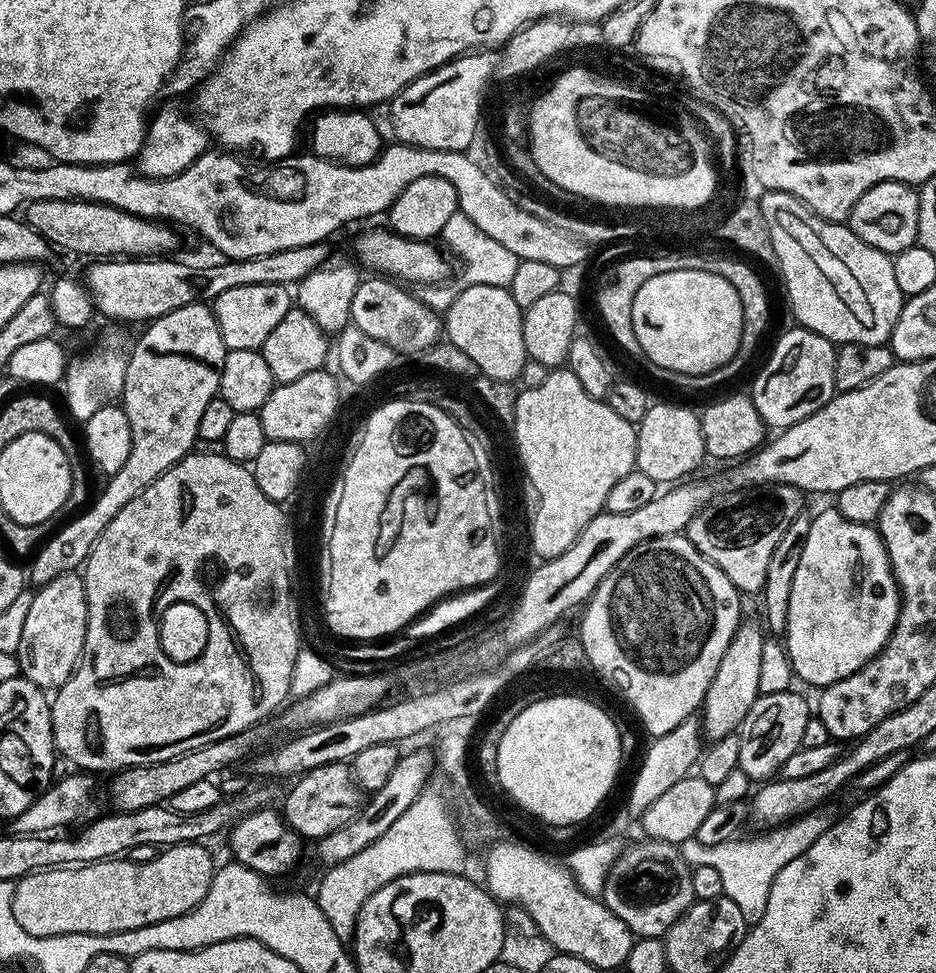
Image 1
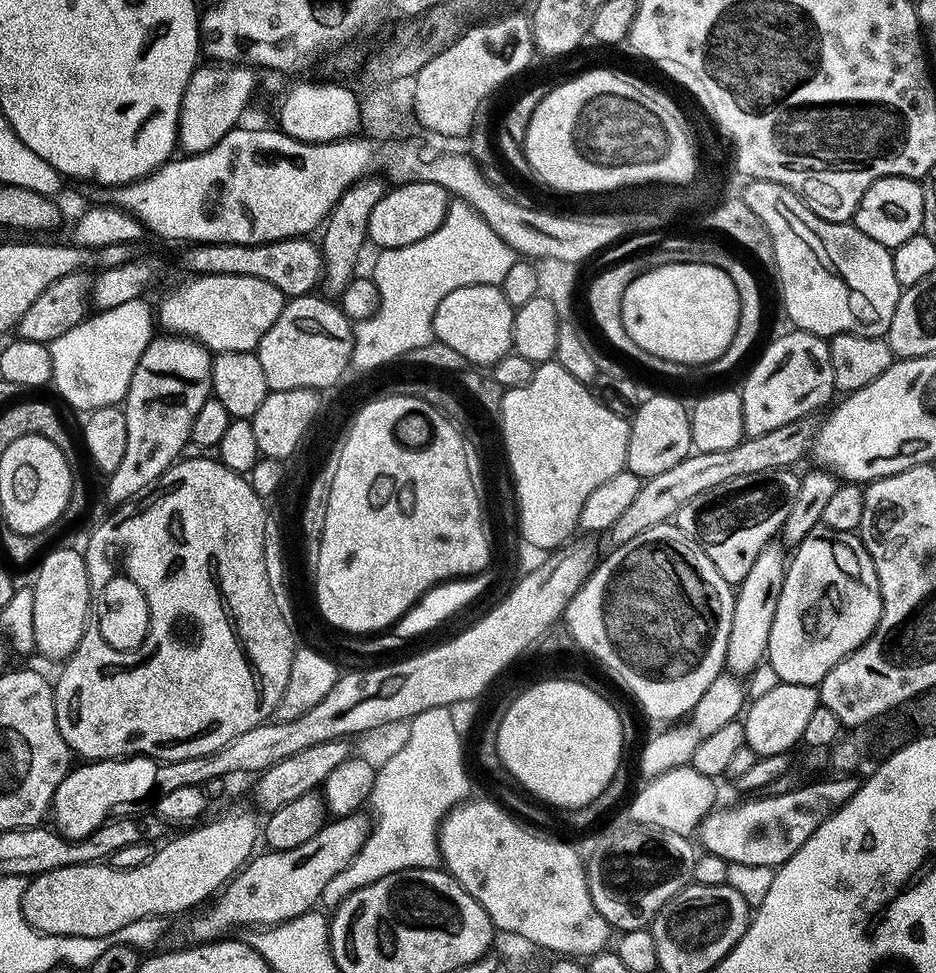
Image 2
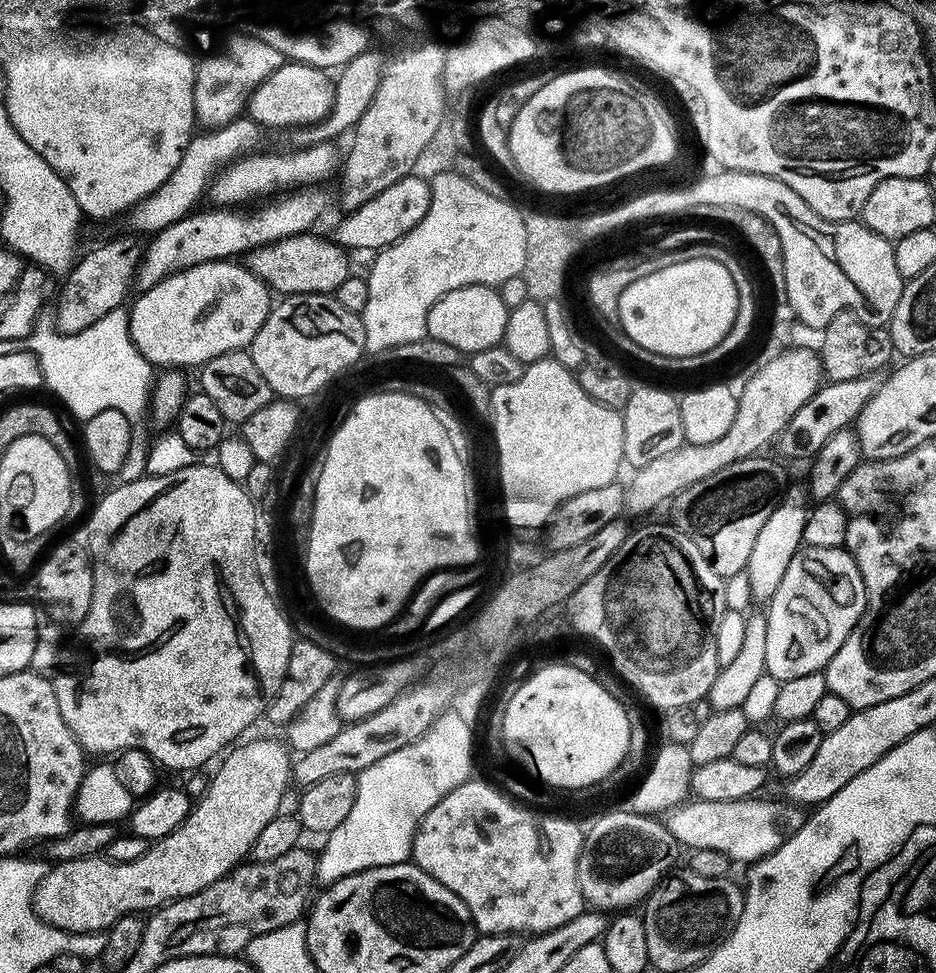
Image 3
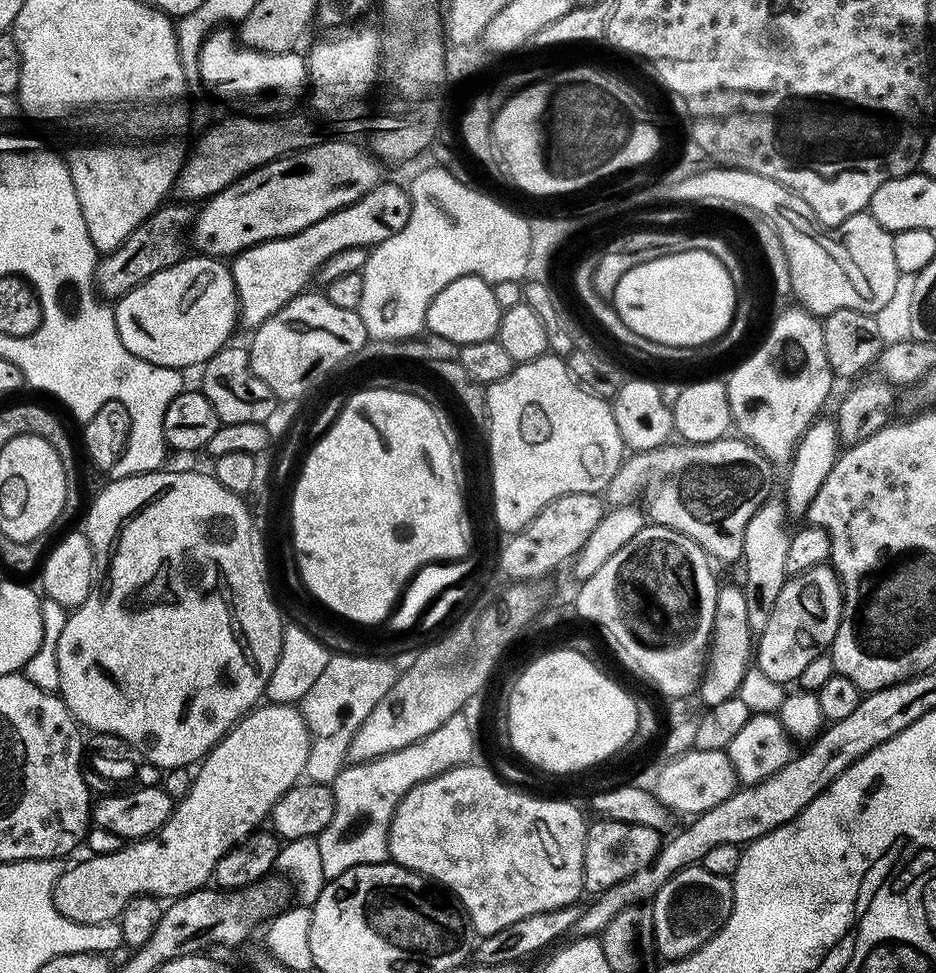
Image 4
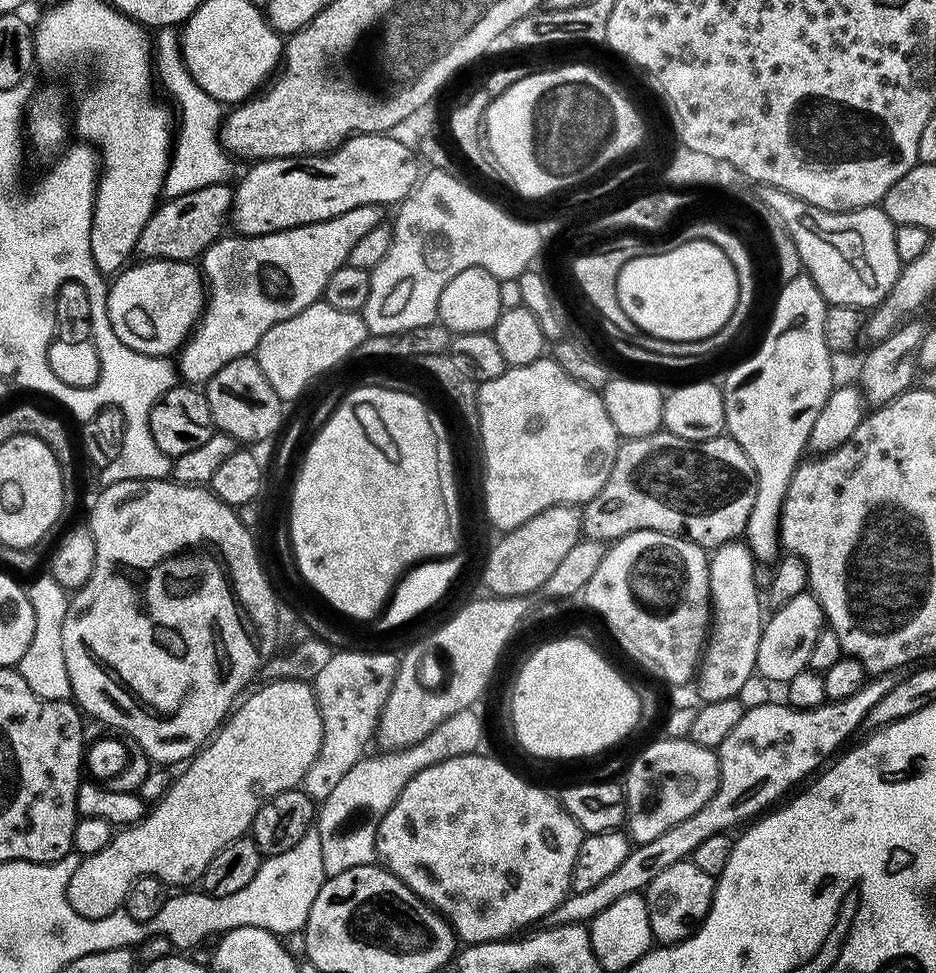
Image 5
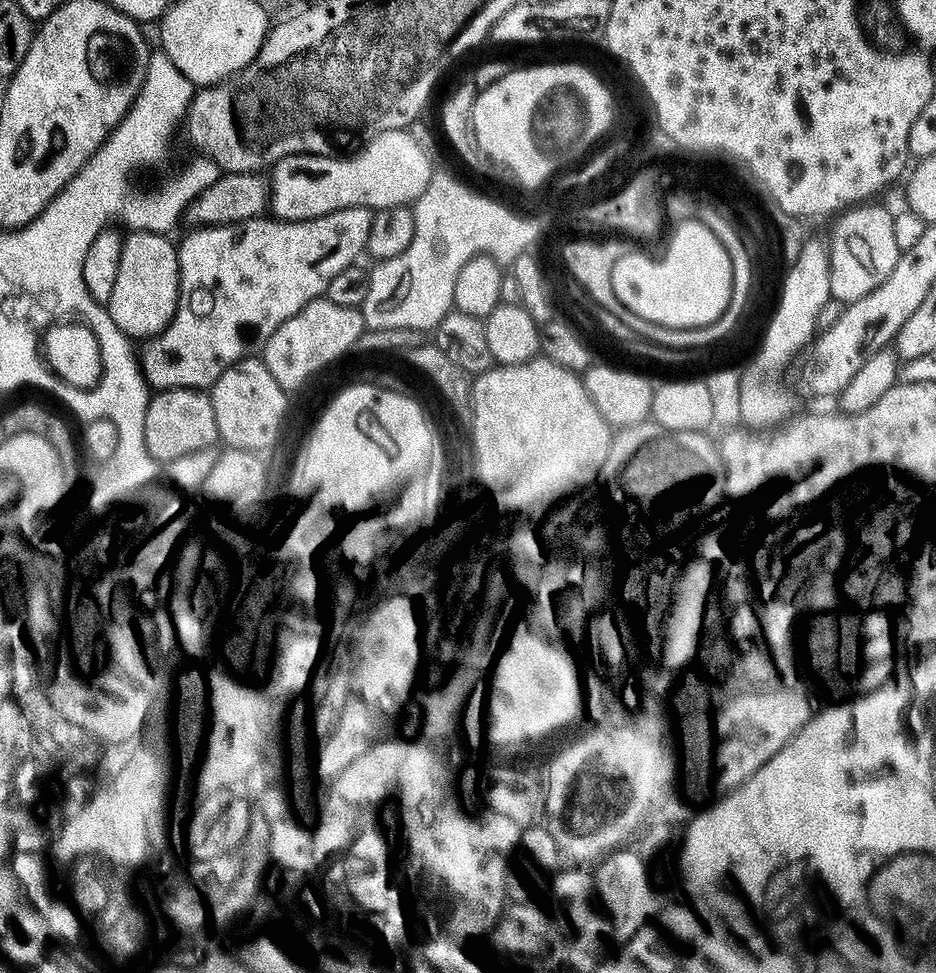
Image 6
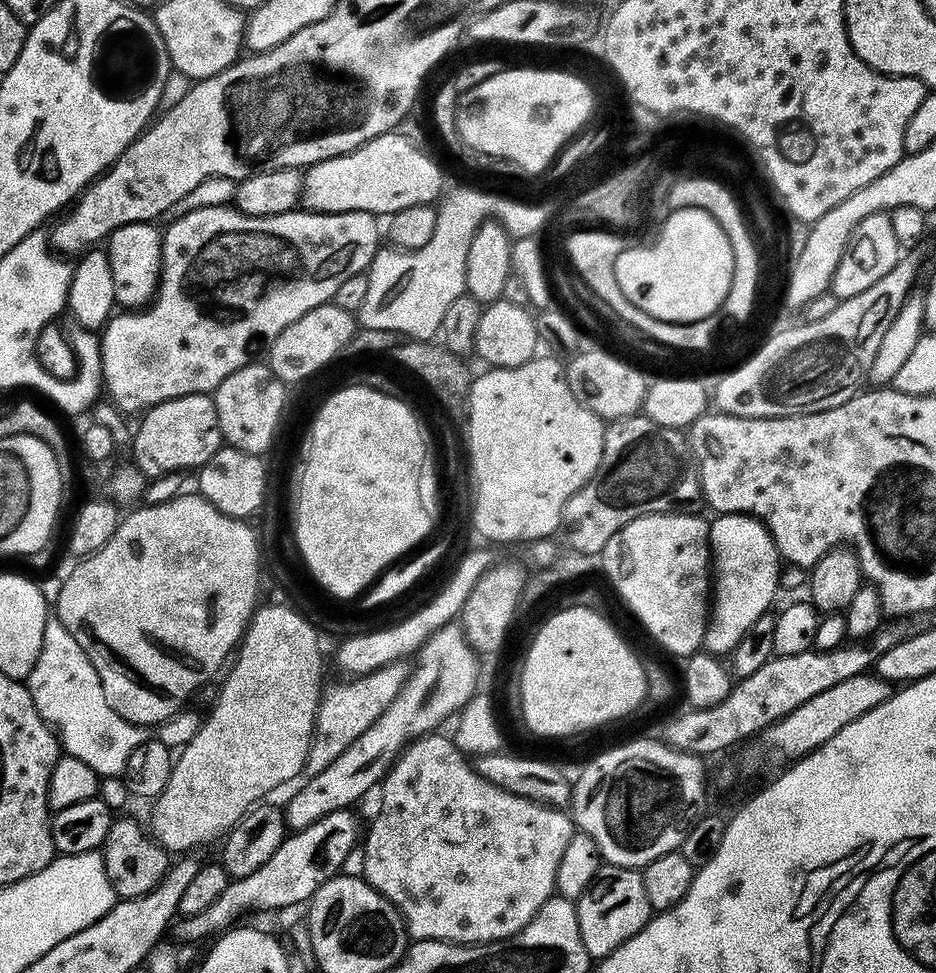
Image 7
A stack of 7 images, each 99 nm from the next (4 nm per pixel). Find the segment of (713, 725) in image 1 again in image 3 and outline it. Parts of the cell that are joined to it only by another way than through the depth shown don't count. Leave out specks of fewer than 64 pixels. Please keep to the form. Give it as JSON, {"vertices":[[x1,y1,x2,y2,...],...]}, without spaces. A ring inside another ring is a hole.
{"vertices":[[792,486,787,489,782,503,776,507,774,514,770,514,770,518,766,518,766,526,762,526,758,539,754,541,754,550,750,550,750,562,746,569,748,592,761,602,772,599,782,582,782,574,786,574,786,566,790,566,794,554,799,552,804,544,804,527,809,509,803,508,806,492,803,487,800,488]]}

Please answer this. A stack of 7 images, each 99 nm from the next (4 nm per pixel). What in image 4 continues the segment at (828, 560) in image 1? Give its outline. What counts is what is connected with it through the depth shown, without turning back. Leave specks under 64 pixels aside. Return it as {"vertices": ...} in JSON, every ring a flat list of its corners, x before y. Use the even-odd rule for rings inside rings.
{"vertices":[[831,567,811,568,785,580,782,594,778,594,778,602,774,602,770,622,766,622,766,630,758,634,755,667,779,684,788,686,796,682,814,658,831,649,843,614,844,589]]}

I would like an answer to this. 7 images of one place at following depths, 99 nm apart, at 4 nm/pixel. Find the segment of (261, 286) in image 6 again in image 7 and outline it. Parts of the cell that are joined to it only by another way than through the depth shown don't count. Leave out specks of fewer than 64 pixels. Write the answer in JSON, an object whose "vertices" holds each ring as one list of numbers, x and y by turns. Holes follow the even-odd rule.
{"vertices":[[215,204,214,206,206,206,205,208,195,208,189,212,180,212,177,215,177,220,167,229,166,227,162,232,162,243,160,245,160,286,154,297,154,299,147,306,139,310,124,310,119,314,113,315,109,319,108,323,104,325,102,329,102,335,100,336,100,353,102,354,102,374,104,375,104,388,110,395,110,400,113,404,119,408,120,412,124,414,130,414,130,412,136,412,135,414,143,413,145,410,153,408,156,404,166,402,170,398,182,398,183,396,189,396,190,394,212,394,215,393,216,387,223,382,230,374,234,374,234,370,238,370,242,366,253,363,254,358,280,331,283,330,287,324,295,322,299,316,304,316,307,312,315,310,319,304,324,304,333,299,338,290,338,286,342,286,342,282,346,282,346,278,351,276,359,276,367,269,368,265,372,263,373,258,376,257,378,251,378,245,381,243,380,232,376,229,377,217,370,212,309,212,307,210,293,210,286,214,274,214,273,216,247,216,245,212,241,212,239,208,235,206,225,206,223,204]]}

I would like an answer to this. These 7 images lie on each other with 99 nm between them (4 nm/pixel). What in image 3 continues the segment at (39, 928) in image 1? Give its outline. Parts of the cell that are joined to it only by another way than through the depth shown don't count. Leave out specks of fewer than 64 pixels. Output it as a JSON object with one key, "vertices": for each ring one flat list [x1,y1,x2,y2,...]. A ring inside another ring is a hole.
{"vertices":[[252,740,249,744,243,744,233,747,219,761,220,769,211,773,209,788,203,797,193,803,192,812,184,819,182,826,155,841,148,847,146,854,142,854,142,858,134,858,134,862,125,864,116,864,107,858,83,858,57,863,53,872,51,869,36,887,36,915,44,923,61,928,63,932,96,934,110,929,116,921,123,920,124,917,144,914,171,904,174,900,201,892,206,886,227,876,251,853,252,846,258,834,262,834,266,822,270,822,281,811,280,799,292,780,294,760,292,756,288,757,289,749,283,743,280,745,276,740]]}

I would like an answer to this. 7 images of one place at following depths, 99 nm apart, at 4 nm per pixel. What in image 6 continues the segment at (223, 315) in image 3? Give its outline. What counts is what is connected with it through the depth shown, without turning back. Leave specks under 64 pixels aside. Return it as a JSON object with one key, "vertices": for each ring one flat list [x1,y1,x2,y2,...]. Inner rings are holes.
{"vertices":[[155,230,132,232,124,236,118,279,114,281,114,294,110,294,106,307,114,322,129,338,159,336,176,313,176,303,180,297,178,248,168,239,167,235]]}

